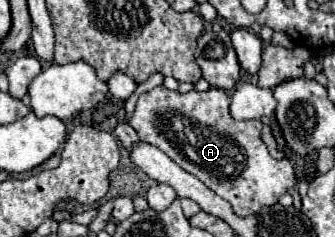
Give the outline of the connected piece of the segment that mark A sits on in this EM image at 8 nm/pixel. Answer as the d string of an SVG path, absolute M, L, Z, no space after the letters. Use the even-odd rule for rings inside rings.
M160 85L140 95L128 123L136 129L140 141L162 149L184 171L226 199L238 217L248 217L262 207L274 205L296 185L296 175L288 159L274 159L268 153L262 141L262 121L236 121L228 107L230 97L224 89L180 93Z

